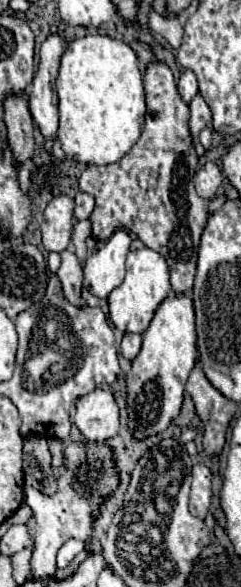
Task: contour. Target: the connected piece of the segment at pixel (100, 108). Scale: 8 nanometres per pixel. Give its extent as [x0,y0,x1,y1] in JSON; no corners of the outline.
[56,36,146,164]

